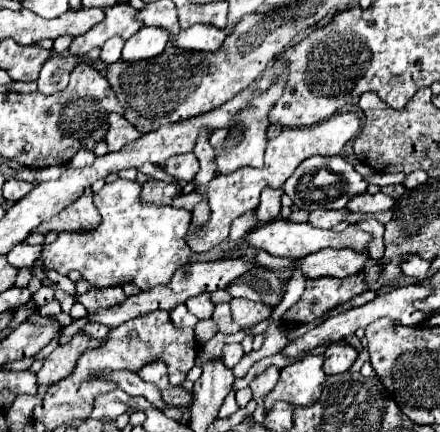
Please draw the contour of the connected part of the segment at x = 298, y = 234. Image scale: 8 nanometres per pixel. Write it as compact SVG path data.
M275 219L273 223L265 223L265 225L257 227L255 231L251 231L249 237L245 239L245 243L237 251L233 251L229 257L241 257L247 251L247 247L261 247L263 251L267 251L267 253L271 253L275 257L291 257L291 259L299 259L299 257L305 257L305 255L309 255L313 251L321 251L321 249L327 249L327 247L331 247L331 249L349 247L353 251L361 253L361 251L365 251L369 247L371 239L373 237L369 233L357 229L355 225L349 225L345 231L335 233L335 231L315 229L309 223L289 223L285 219Z

